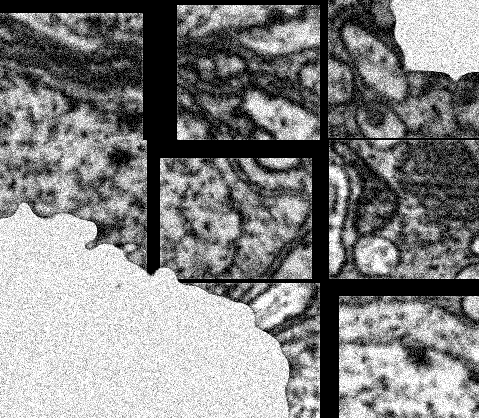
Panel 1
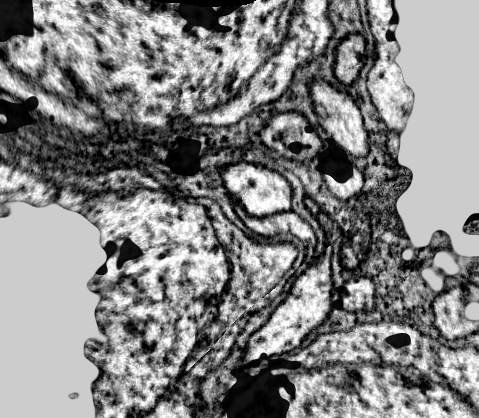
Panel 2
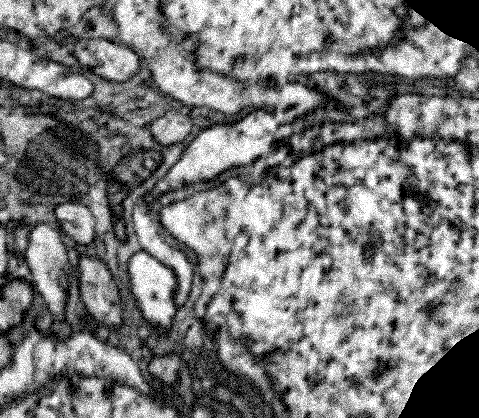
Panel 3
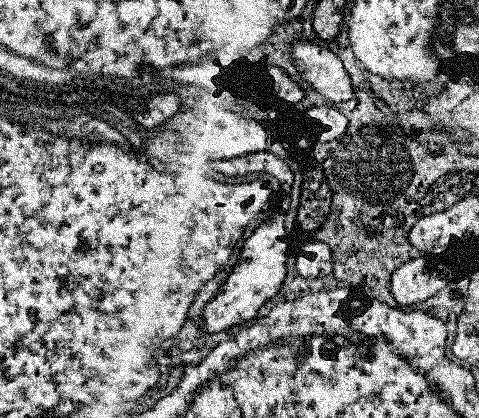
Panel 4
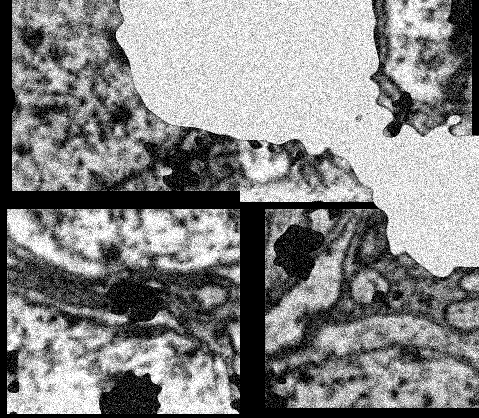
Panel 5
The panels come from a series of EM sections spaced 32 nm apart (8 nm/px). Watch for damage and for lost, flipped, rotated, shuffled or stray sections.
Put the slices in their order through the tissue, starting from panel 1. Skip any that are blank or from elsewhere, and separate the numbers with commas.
1, 5, 3, 2, 4

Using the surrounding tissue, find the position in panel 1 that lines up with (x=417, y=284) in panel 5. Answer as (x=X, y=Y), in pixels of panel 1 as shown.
(x=430, y=249)

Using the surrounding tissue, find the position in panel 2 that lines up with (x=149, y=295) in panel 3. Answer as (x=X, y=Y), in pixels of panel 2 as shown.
(x=255, y=178)

